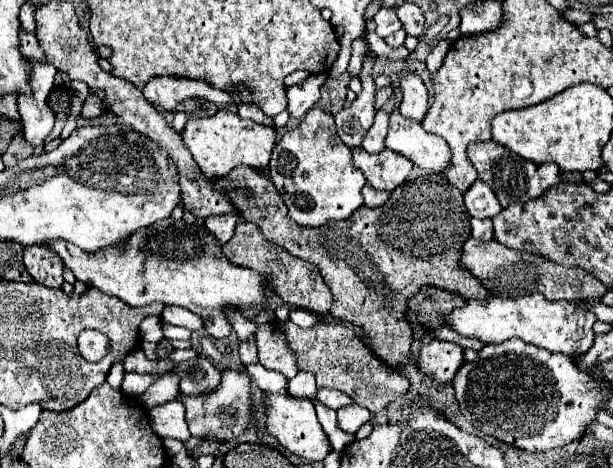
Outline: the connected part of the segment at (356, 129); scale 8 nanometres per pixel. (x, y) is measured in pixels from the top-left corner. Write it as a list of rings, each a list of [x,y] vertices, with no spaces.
[[[365,63],[365,69],[359,73],[359,79],[363,85],[361,93],[347,109],[343,109],[335,115],[339,137],[349,147],[357,147],[361,143],[361,139],[365,137],[365,133],[373,125],[373,117],[375,117],[375,91],[377,91],[377,87],[371,77],[369,63]]]

